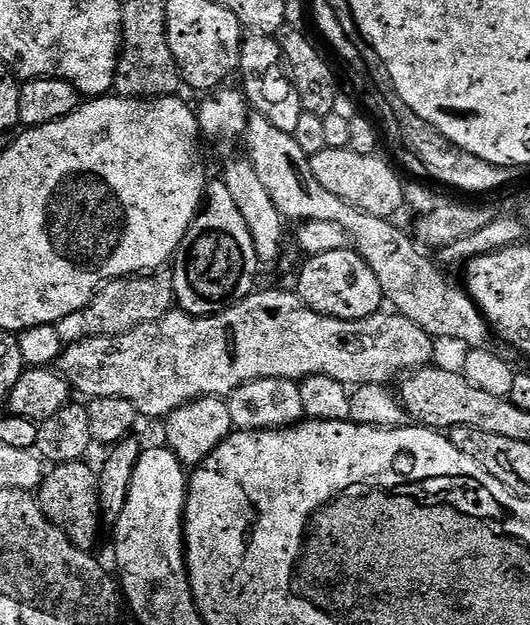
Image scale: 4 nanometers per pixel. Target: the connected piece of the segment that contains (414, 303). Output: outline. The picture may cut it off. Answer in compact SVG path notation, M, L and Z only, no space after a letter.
M251 113L247 117L246 139L246 154L253 169L257 169L257 177L269 192L269 201L273 201L284 220L303 219L304 224L329 221L344 227L354 250L359 252L369 269L379 275L384 296L395 306L392 308L425 329L432 339L456 339L467 349L490 344L490 339L493 339L491 326L466 290L462 286L454 287L429 260L422 259L415 252L416 244L412 236L394 227L391 219L379 219L376 215L359 211L342 197L333 197L333 193L321 189L321 181L313 177L310 158L301 145L297 145L294 135L281 133L281 129L277 129L277 125L269 122L264 115Z

